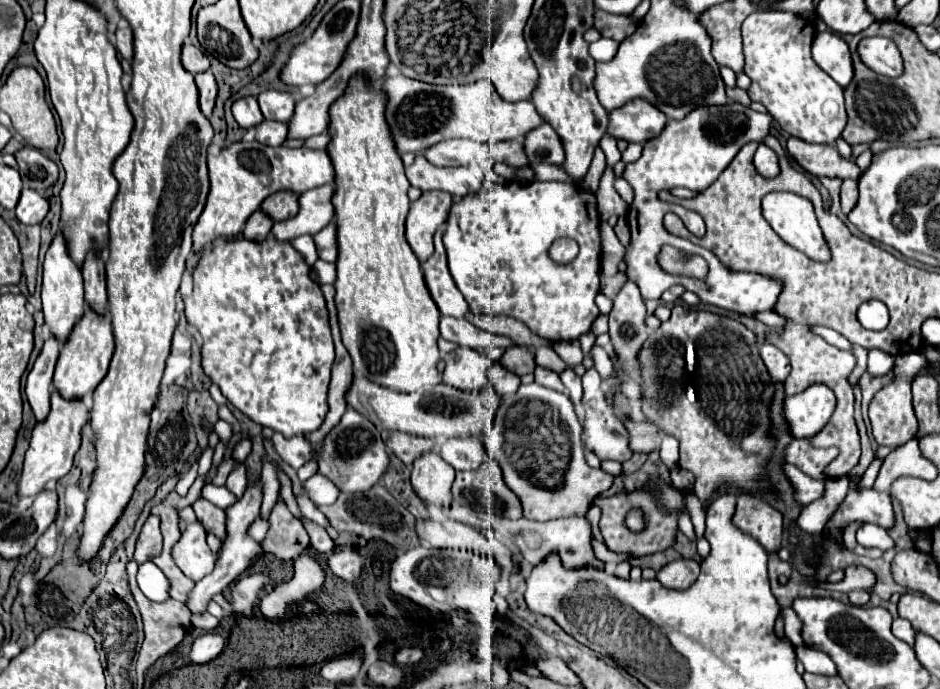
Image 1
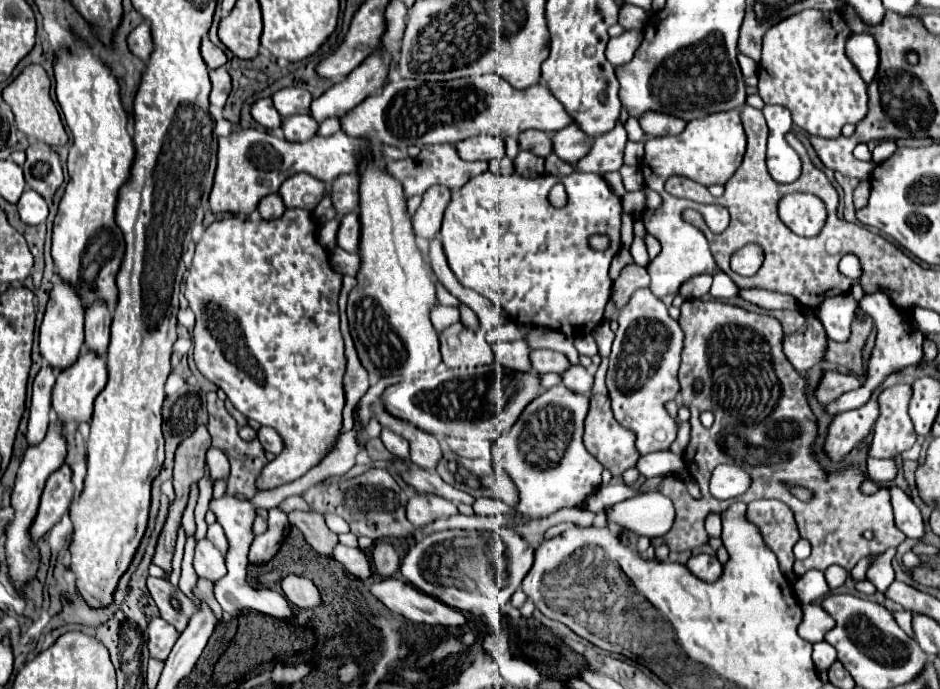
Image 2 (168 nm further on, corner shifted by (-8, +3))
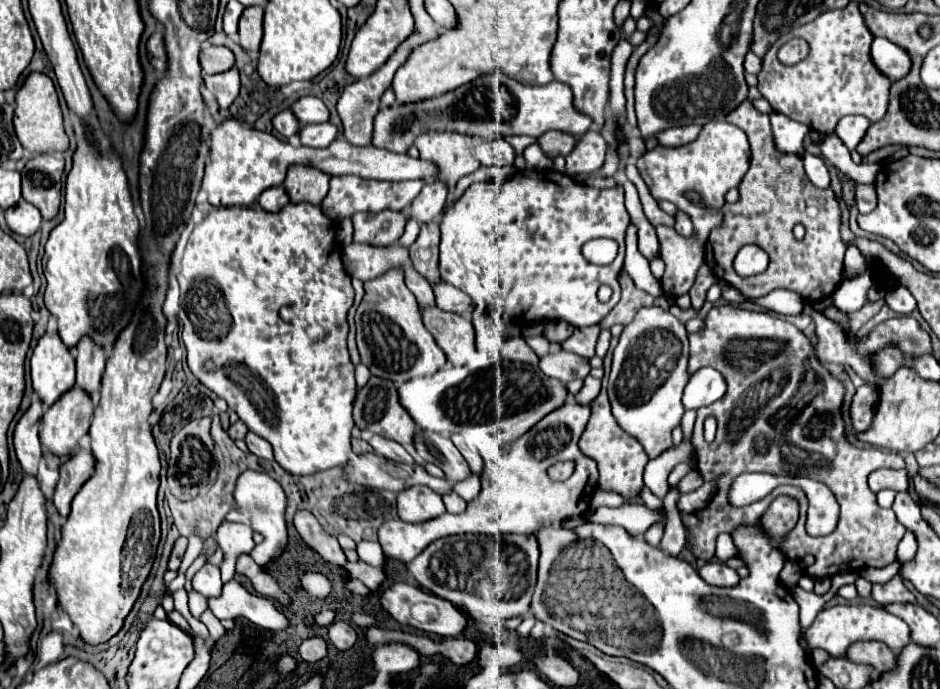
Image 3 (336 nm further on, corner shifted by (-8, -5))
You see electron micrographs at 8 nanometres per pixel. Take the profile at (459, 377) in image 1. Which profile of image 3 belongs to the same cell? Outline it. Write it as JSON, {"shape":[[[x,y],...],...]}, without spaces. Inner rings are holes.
{"shape":[[[426,309],[422,313],[422,319],[426,329],[434,335],[436,343],[442,347],[452,365],[466,365],[470,361],[474,351],[474,337],[470,333],[464,335],[456,333],[456,329],[470,329],[470,321],[466,321],[460,315],[454,317],[440,309],[436,311],[434,323],[432,323],[432,309]]]}

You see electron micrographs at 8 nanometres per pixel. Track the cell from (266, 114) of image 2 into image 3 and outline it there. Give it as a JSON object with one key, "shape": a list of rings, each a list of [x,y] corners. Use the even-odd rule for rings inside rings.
{"shape":[[[290,109],[280,111],[278,115],[274,115],[274,117],[272,117],[272,125],[274,125],[274,129],[276,129],[280,135],[284,135],[284,137],[296,135],[298,129],[300,129],[300,123],[296,121],[296,117],[292,115]]]}

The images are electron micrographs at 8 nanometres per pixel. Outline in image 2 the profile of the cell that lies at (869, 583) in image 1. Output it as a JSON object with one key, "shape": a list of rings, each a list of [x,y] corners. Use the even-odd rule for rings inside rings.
{"shape":[[[812,569],[812,571],[808,571],[808,573],[804,573],[802,577],[796,579],[794,591],[796,591],[800,603],[814,603],[818,597],[828,595],[830,587],[824,579],[824,573]]]}

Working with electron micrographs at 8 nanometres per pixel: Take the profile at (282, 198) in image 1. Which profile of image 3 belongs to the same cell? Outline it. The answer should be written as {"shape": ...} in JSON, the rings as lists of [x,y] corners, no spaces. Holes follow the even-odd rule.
{"shape":[[[292,165],[288,169],[284,189],[292,203],[306,201],[312,205],[320,205],[328,193],[328,181],[330,177],[326,177],[326,173],[318,173],[318,169]]]}

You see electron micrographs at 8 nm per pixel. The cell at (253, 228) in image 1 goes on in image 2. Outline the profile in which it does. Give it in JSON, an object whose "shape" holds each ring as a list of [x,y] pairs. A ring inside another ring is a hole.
{"shape":[[[270,193],[260,201],[258,211],[260,211],[262,219],[278,219],[286,211],[286,207],[284,207],[284,201],[278,193]]]}

